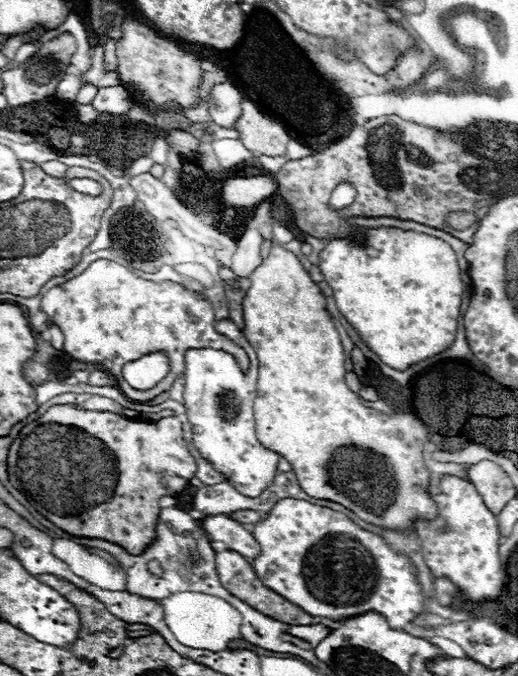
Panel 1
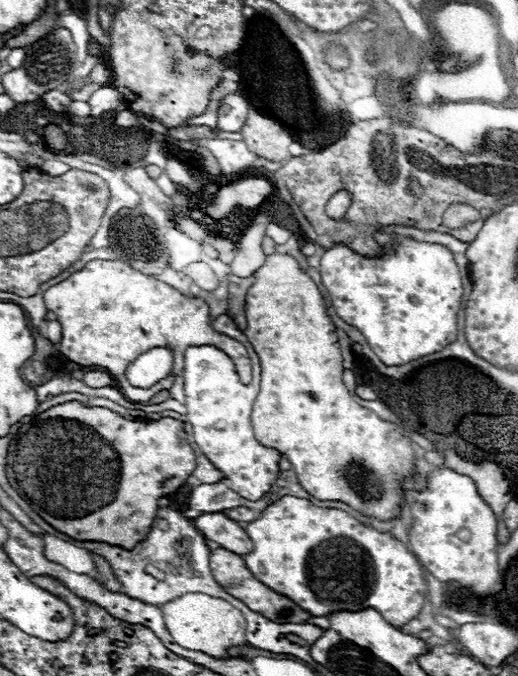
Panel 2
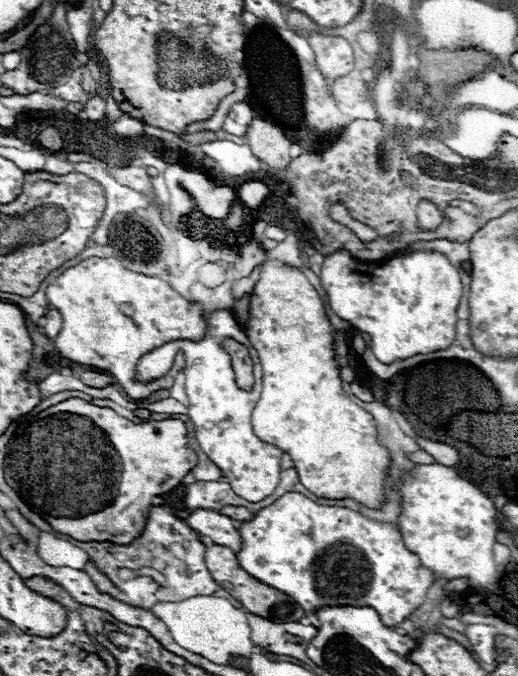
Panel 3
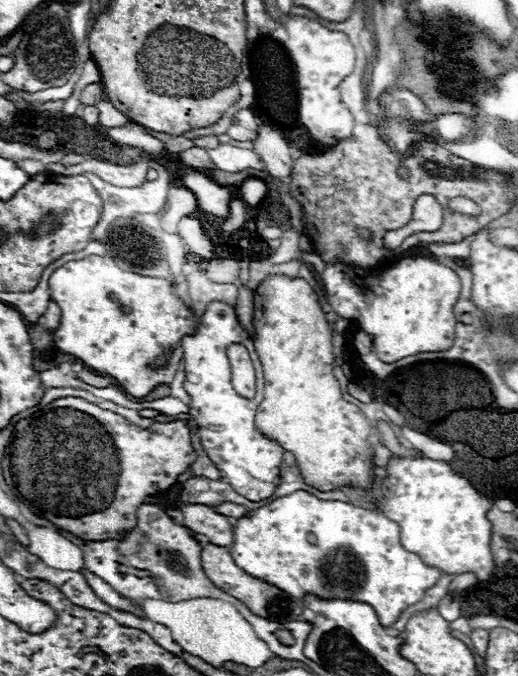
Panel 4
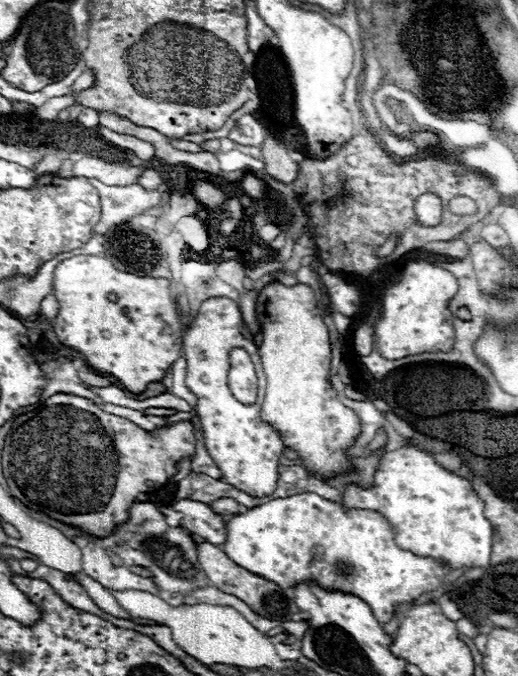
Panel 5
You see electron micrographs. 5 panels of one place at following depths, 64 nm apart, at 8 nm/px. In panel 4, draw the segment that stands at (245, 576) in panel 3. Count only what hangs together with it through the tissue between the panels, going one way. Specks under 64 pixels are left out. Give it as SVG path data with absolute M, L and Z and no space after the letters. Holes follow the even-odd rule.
M206 544L202 548L202 554L200 554L200 560L202 560L202 570L204 574L212 580L214 586L218 586L220 590L224 590L226 594L242 600L250 612L254 612L256 616L262 616L262 618L268 618L268 620L276 620L276 622L290 622L290 620L296 620L296 616L302 614L302 604L286 594L284 590L260 580L260 578L254 578L250 574L246 574L242 568L238 568L230 556L230 552L222 546L214 546L214 544Z

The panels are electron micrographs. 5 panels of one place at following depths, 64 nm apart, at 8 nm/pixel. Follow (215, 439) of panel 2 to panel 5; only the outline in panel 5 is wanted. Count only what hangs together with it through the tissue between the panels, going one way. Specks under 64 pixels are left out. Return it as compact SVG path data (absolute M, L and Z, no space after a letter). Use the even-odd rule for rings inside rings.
M208 298L200 304L198 314L188 324L182 336L182 352L186 358L186 386L198 396L196 414L204 430L204 442L214 458L216 466L222 470L224 482L244 490L252 496L270 496L278 484L278 466L284 450L280 434L262 420L262 400L266 394L266 376L262 372L262 362L258 348L246 328L240 308L230 298ZM234 348L244 348L258 374L258 400L256 404L240 404L228 388L230 352Z

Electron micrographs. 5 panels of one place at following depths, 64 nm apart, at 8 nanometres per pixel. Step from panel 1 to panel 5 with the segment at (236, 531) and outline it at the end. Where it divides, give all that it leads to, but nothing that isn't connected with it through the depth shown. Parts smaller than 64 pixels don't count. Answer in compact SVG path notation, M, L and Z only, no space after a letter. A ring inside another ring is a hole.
M182 498L178 502L172 504L172 510L182 512L182 520L180 526L202 536L206 542L212 544L222 544L226 538L226 528L224 528L224 518L216 512L212 512L210 506L190 500L190 498Z

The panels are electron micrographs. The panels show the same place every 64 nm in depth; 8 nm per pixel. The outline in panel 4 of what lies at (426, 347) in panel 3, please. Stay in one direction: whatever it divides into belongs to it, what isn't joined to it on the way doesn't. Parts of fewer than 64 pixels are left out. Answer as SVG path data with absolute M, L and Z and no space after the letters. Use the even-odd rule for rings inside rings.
M402 258L394 266L382 272L366 272L360 268L352 268L348 264L328 264L322 272L322 286L328 296L328 304L332 310L348 320L356 320L358 326L374 338L374 348L380 360L396 362L400 358L418 354L418 352L440 352L448 350L454 342L454 324L452 306L460 296L460 278L448 266L432 260L432 258Z

